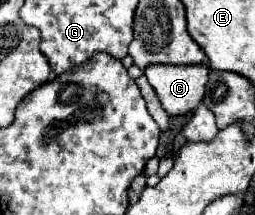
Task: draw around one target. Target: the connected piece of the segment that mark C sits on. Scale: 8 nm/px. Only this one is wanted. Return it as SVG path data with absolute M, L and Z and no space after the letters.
M155 64L145 70L167 114L193 114L203 102L207 84L207 66L167 66Z

